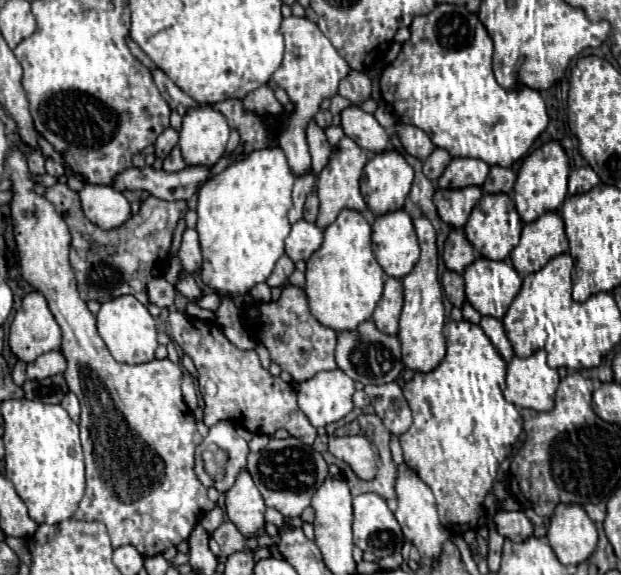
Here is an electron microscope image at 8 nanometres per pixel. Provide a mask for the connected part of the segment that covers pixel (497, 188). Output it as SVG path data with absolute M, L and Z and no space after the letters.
M494 166L490 168L490 174L482 186L484 194L510 194L514 188L516 174L510 168L500 168Z

